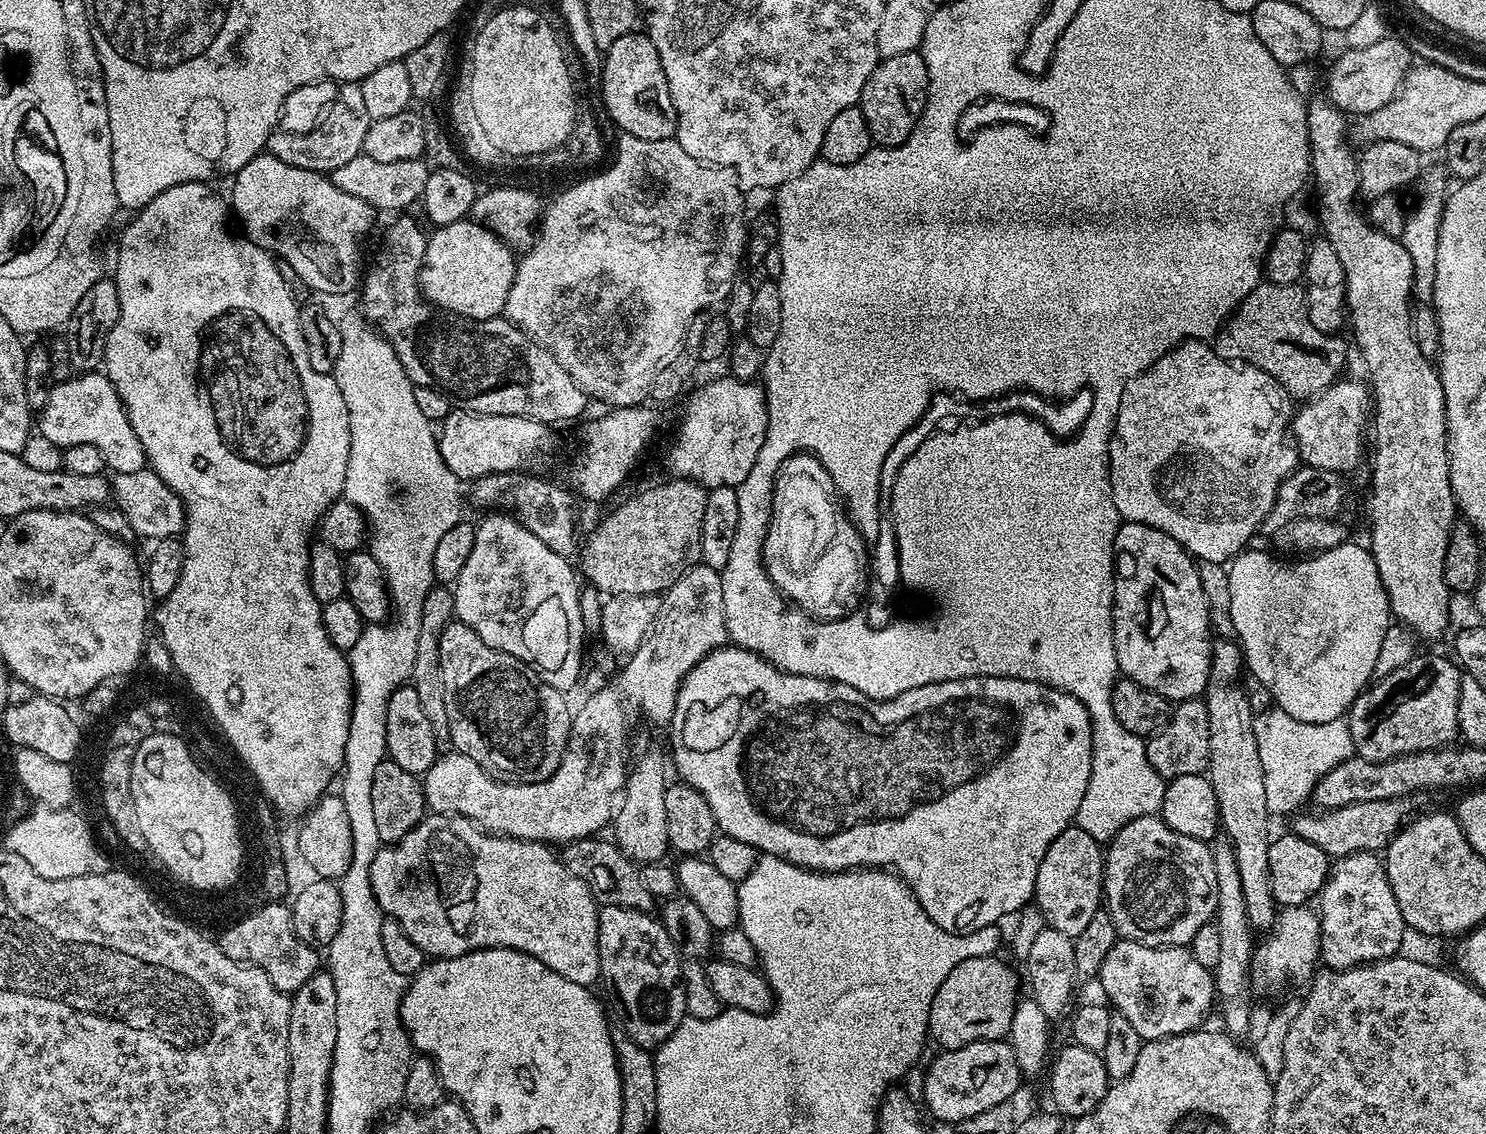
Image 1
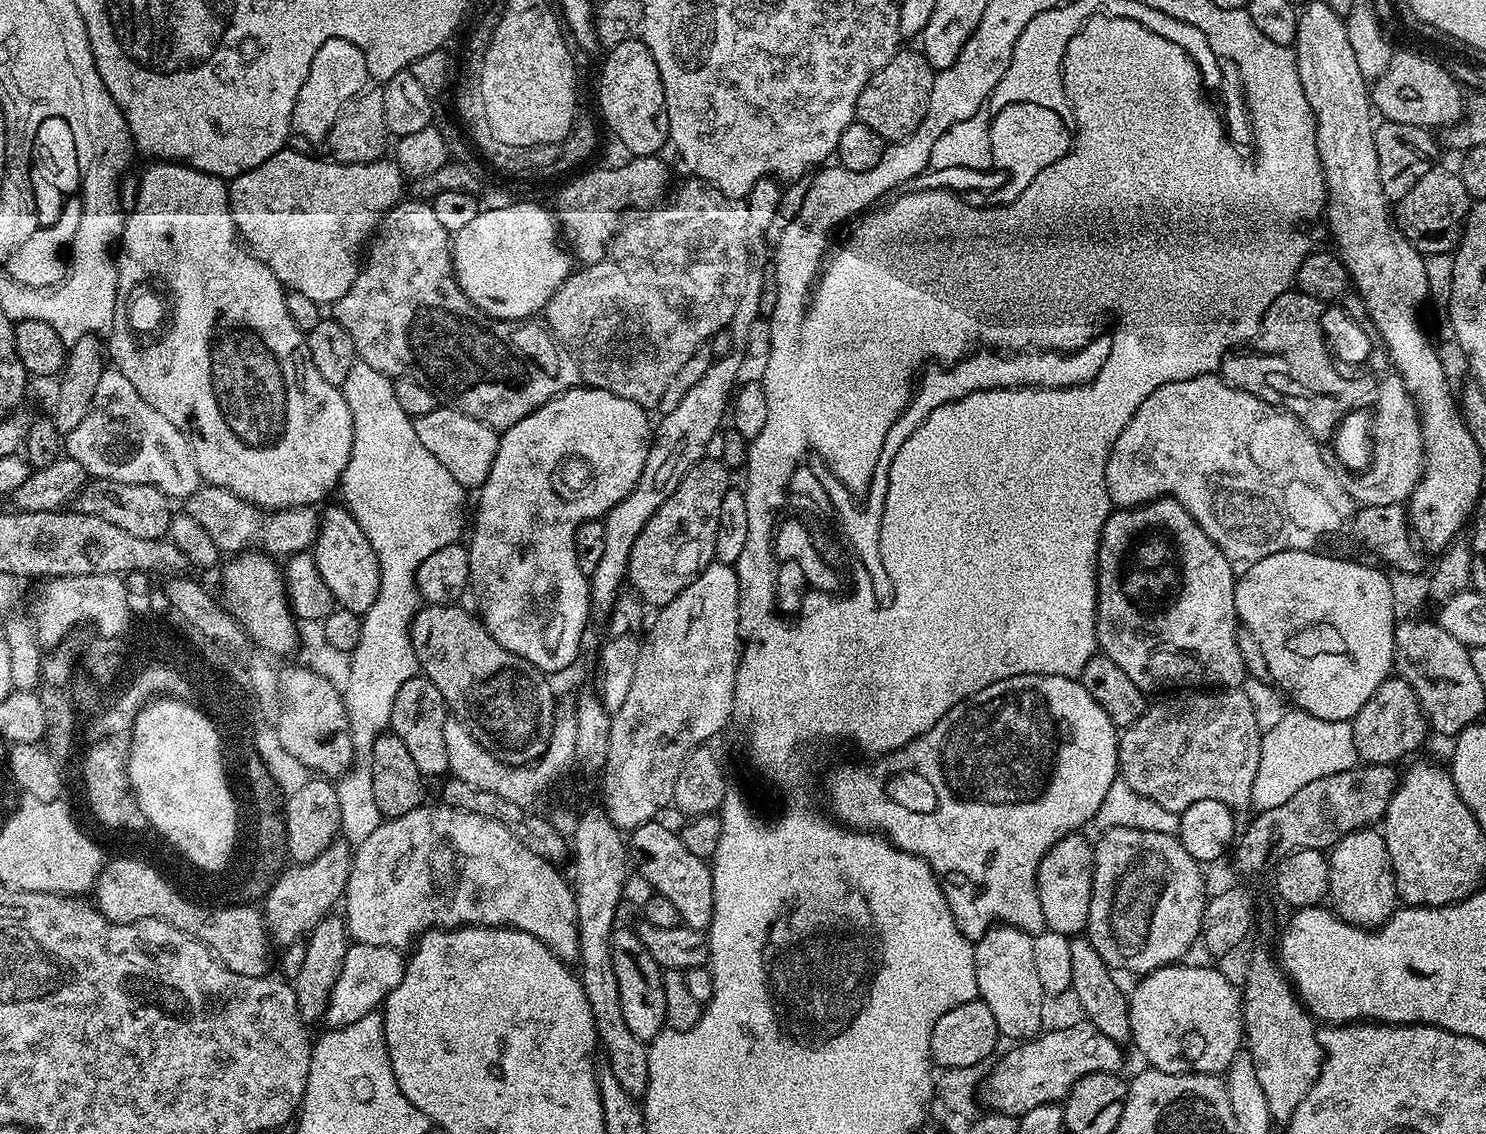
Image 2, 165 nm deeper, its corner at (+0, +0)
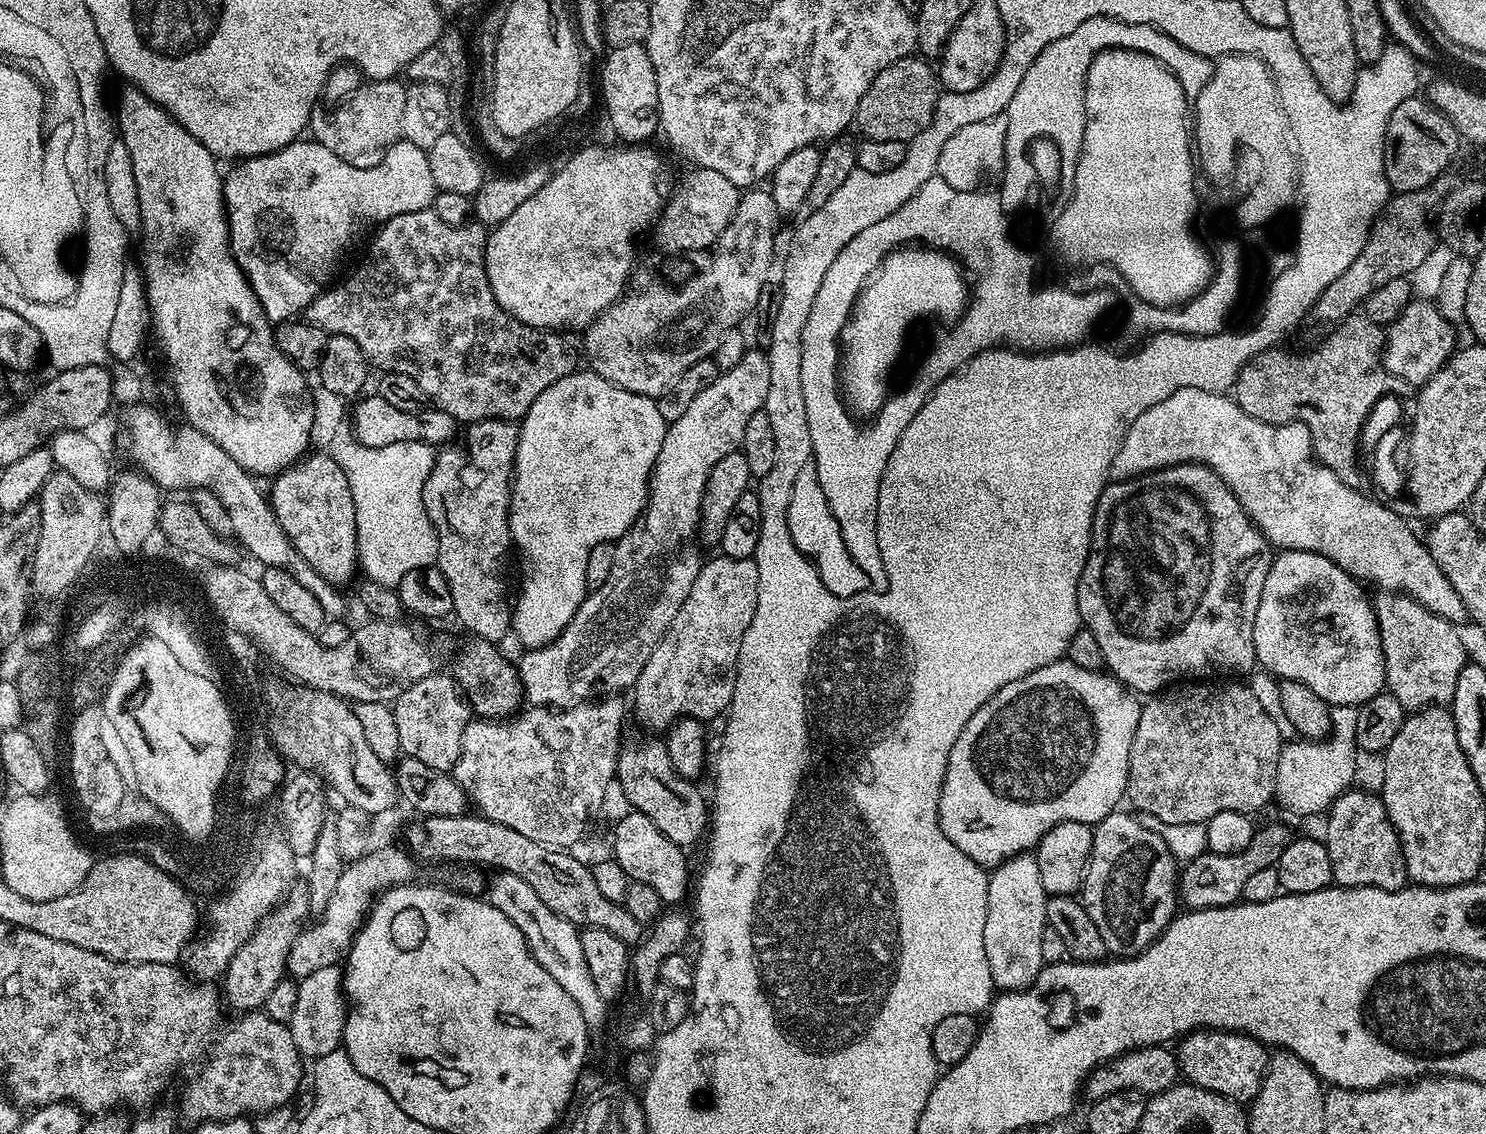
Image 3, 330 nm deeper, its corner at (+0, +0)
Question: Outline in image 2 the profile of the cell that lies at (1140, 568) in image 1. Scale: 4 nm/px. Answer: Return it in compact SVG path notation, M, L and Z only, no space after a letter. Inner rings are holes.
M1162 496L1159 500L1149 500L1147 504L1137 504L1135 508L1116 508L1108 516L1104 523L1104 529L1100 535L1100 548L1096 552L1096 642L1099 651L1109 656L1122 670L1126 670L1131 680L1139 688L1151 690L1151 688L1172 688L1175 684L1188 684L1184 686L1215 686L1221 688L1240 688L1246 679L1242 654L1238 650L1238 638L1236 630L1238 617L1236 614L1237 573L1234 571L1233 561L1228 559L1211 538L1194 522L1194 518L1185 508L1172 499L1171 496Z

